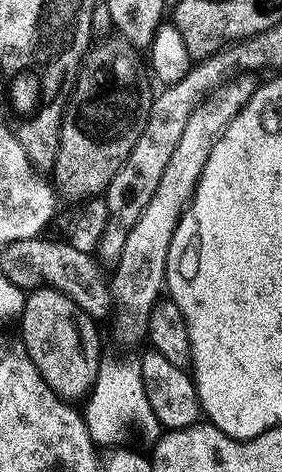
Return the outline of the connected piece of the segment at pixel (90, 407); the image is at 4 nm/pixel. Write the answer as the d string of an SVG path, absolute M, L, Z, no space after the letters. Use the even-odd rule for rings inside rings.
M101 355L96 381L92 384L92 389L88 392L83 404L84 421L89 434L97 445L114 443L119 438L124 424L136 424L137 430L149 442L159 440L162 435L158 418L154 418L154 410L150 410L150 402L146 402L140 361L135 355L133 357Z

